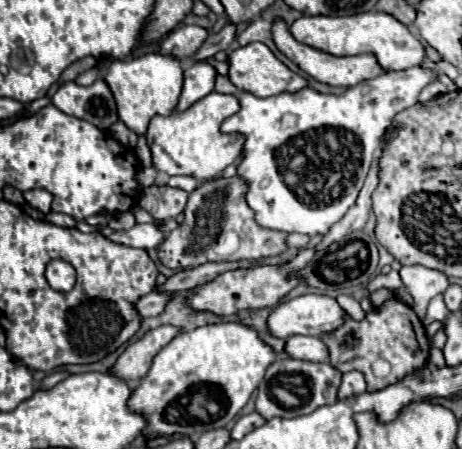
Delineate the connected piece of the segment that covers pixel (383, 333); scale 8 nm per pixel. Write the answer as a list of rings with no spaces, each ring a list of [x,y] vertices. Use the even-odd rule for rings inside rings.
[[[392,298],[386,304],[382,304],[378,310],[366,314],[362,322],[354,322],[350,318],[350,322],[342,326],[342,330],[334,330],[334,334],[326,334],[322,342],[330,350],[330,366],[334,366],[340,372],[350,372],[350,370],[362,372],[366,376],[370,390],[380,390],[382,386],[398,382],[398,378],[422,368],[428,360],[426,330],[420,318],[416,316],[416,312],[410,306],[402,304],[398,298]],[[378,358],[390,364],[390,374],[384,378],[378,378],[372,372],[372,364]]]

